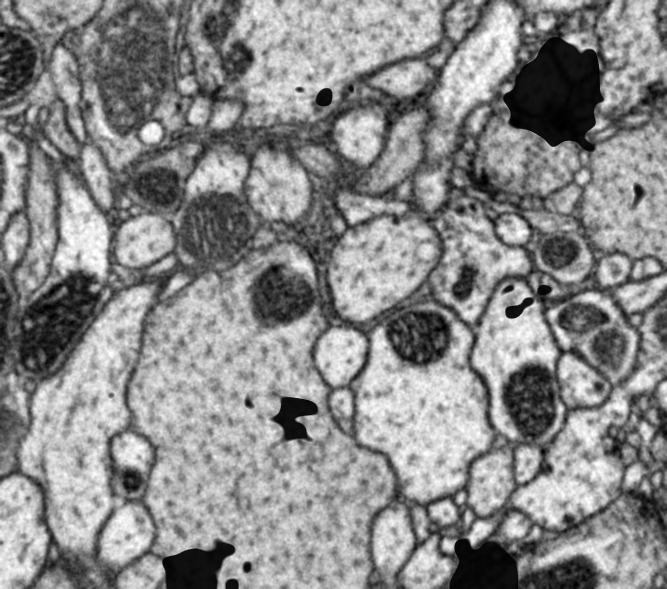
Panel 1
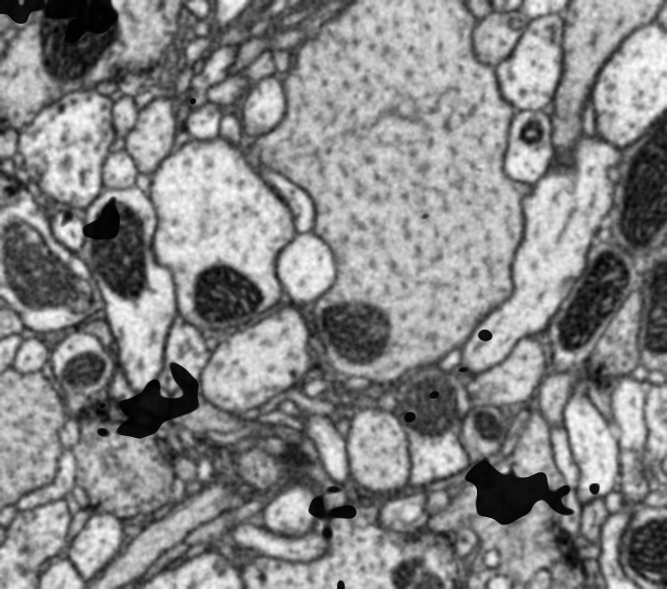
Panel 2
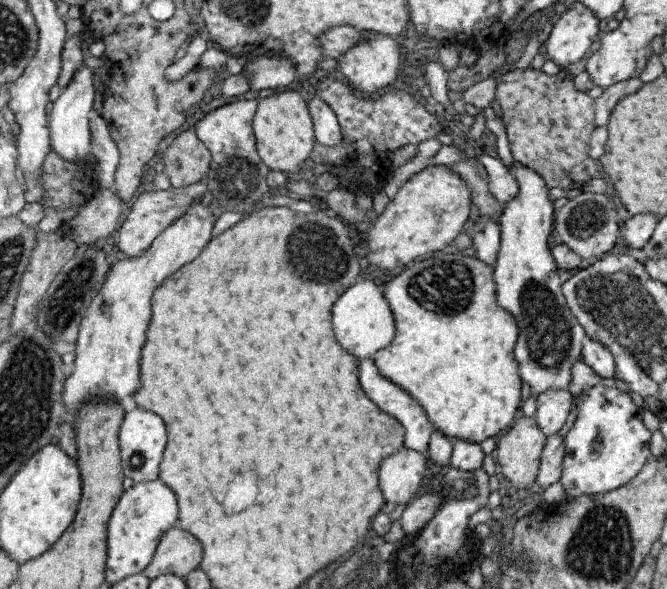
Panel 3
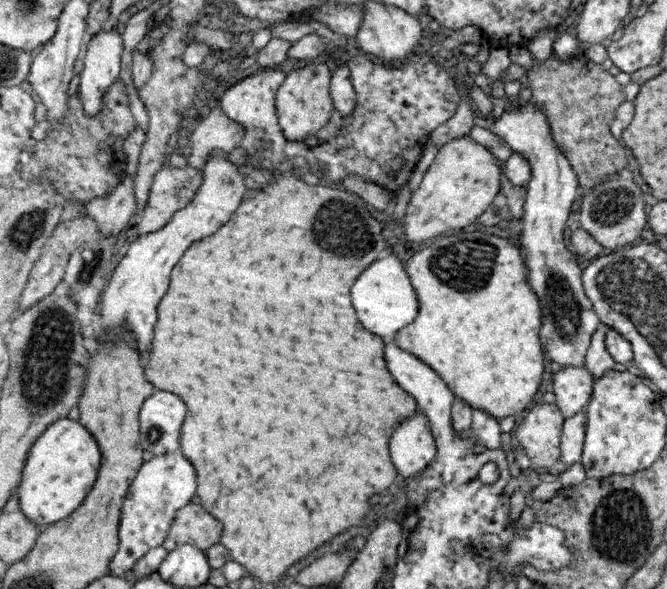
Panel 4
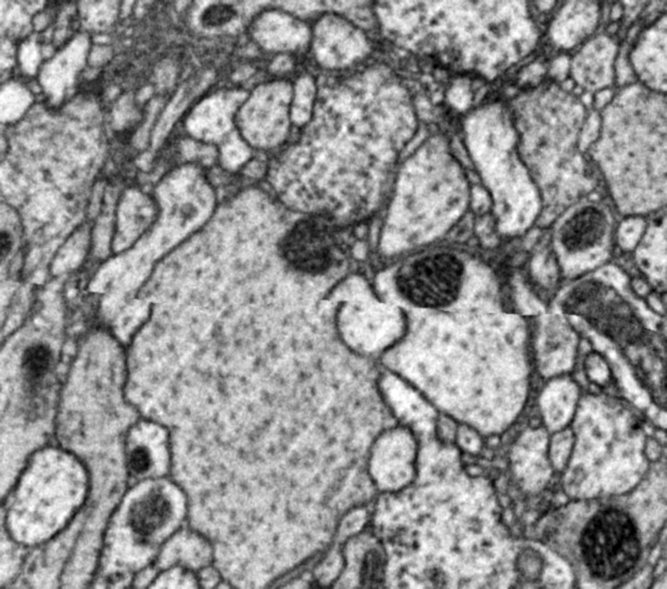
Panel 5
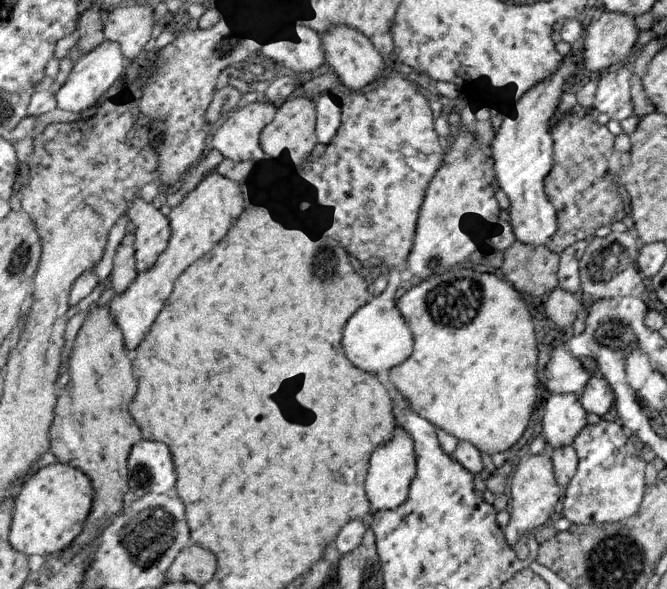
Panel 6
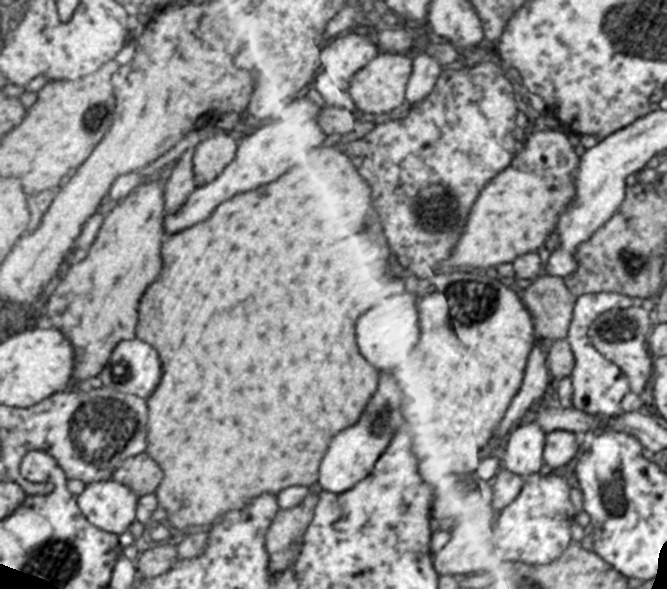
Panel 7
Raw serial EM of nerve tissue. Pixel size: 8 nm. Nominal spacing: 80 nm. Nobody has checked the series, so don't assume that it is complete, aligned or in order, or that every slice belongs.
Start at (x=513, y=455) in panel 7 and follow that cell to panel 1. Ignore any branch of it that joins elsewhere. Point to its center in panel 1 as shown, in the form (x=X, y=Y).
(x=526, y=458)

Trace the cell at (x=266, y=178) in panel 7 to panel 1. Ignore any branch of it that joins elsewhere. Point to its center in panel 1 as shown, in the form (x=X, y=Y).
(x=75, y=415)

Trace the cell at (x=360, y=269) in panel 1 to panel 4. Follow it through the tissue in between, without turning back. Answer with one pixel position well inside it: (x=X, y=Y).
(x=460, y=185)

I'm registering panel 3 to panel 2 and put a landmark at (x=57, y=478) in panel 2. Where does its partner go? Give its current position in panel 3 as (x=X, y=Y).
(x=607, y=107)

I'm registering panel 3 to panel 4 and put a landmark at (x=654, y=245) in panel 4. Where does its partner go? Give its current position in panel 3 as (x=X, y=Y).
(x=633, y=260)

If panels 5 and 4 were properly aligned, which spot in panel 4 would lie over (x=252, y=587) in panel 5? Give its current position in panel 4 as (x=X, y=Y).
(x=267, y=562)

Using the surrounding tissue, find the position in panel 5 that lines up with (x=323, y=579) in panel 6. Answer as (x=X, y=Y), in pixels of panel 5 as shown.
(x=324, y=558)

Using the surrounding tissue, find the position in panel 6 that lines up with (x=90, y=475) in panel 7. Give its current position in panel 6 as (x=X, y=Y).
(x=155, y=584)

